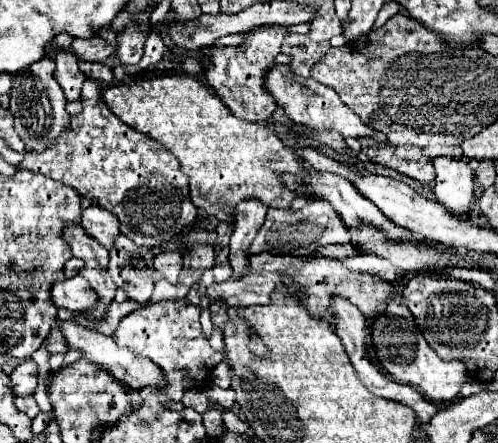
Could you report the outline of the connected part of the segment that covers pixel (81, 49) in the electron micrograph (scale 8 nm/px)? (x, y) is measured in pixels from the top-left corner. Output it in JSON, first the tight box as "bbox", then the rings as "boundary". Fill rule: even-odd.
{"bbox":[72,35,118,61],"boundary":[[[96,35],[96,39],[74,39],[72,41],[72,51],[84,59],[84,61],[104,61],[112,53],[116,53],[118,45],[106,43],[102,37]]]}

